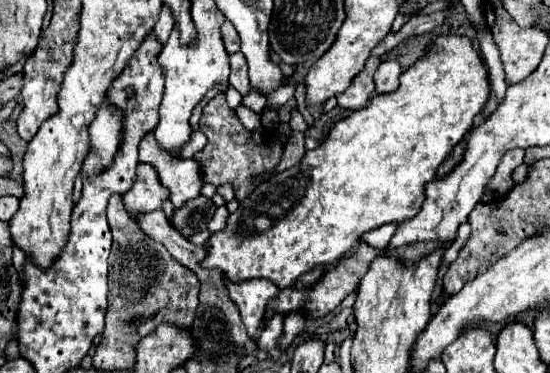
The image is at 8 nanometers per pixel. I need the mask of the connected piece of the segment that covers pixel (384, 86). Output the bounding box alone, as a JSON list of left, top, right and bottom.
[374,60,402,94]

